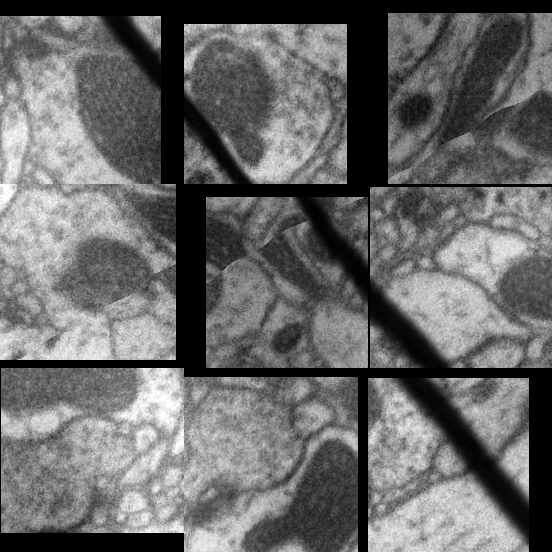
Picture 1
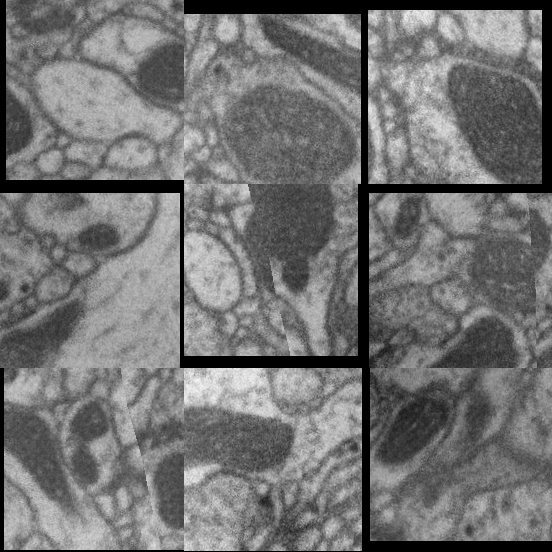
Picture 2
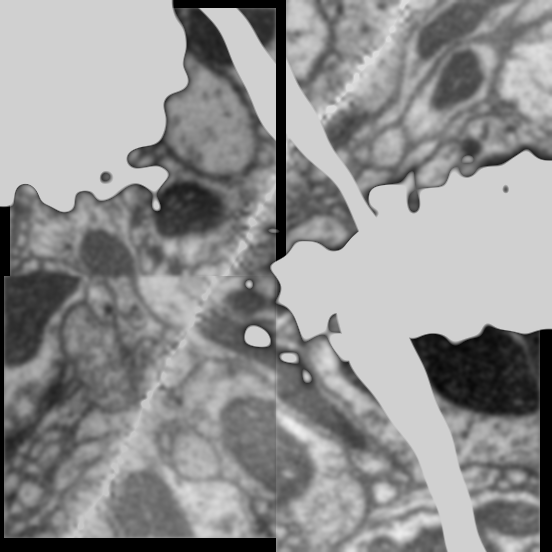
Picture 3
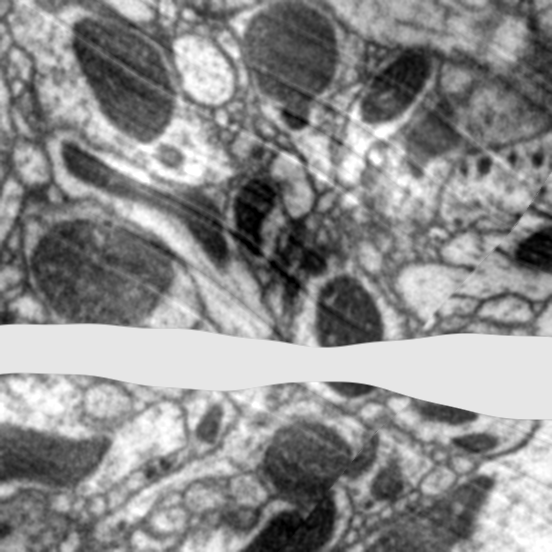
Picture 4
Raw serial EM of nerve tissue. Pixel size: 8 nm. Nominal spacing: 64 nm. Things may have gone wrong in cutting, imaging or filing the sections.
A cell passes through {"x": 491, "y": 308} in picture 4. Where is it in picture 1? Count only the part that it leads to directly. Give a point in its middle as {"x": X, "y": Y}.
{"x": 499, "y": 360}

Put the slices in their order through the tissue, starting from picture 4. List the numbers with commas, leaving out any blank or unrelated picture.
4, 2, 3, 1

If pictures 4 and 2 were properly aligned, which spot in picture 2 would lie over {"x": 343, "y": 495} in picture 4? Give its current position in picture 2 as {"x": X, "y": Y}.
{"x": 518, "y": 339}

